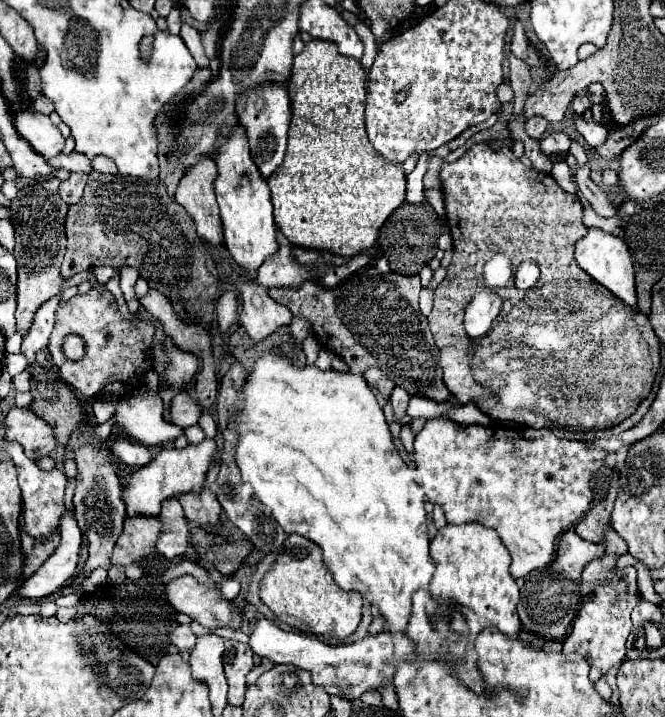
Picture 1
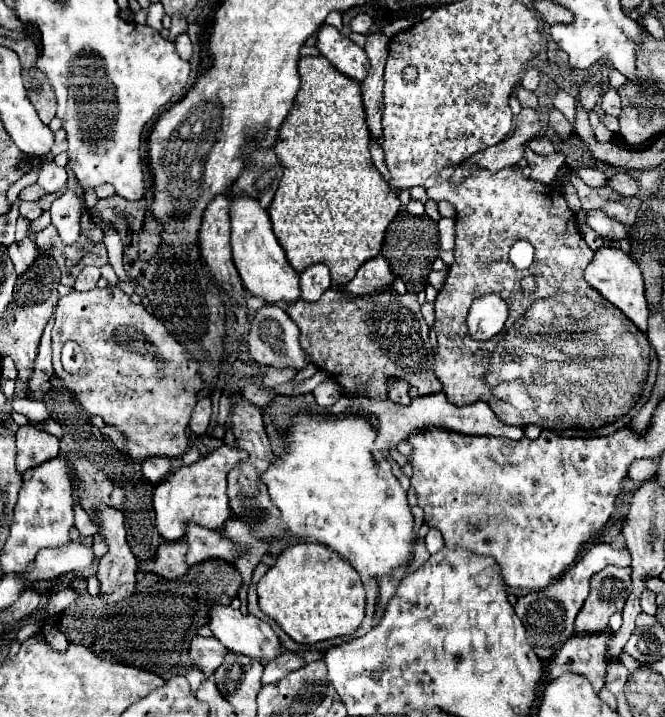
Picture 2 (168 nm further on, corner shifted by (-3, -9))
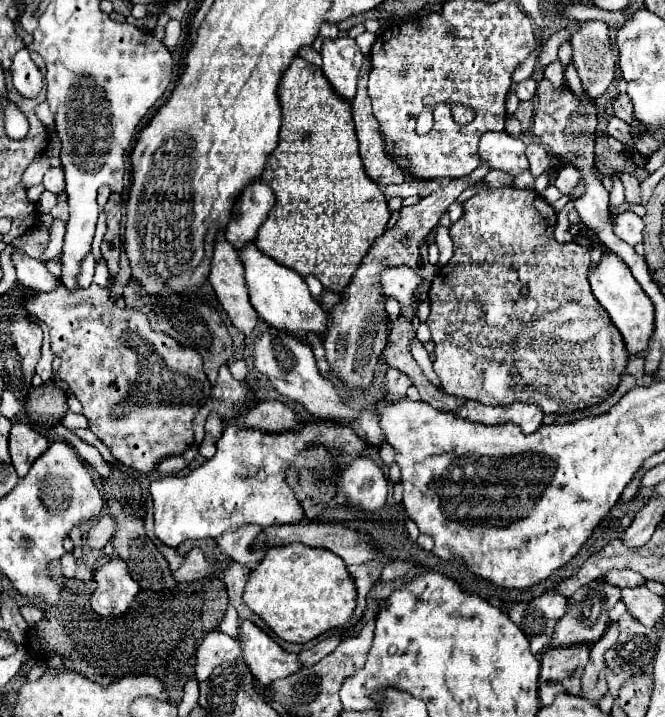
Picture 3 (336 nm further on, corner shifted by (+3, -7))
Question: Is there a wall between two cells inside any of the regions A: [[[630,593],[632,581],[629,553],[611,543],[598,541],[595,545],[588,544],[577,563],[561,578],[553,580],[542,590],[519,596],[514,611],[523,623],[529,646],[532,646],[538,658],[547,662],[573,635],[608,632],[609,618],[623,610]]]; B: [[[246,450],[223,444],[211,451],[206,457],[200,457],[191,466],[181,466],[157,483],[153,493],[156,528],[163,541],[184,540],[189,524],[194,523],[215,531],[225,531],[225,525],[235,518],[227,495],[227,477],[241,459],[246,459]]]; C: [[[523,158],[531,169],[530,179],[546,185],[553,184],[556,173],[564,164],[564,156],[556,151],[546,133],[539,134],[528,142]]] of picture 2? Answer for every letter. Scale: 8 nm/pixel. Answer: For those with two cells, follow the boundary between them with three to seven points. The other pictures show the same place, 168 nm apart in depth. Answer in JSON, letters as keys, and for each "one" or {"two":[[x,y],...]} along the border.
{"A":{"two":[[630,567],[606,565],[589,579],[587,595],[574,618],[574,634]]},"B":"one","C":{"two":[[527,146],[539,155],[550,155],[556,152]]}}

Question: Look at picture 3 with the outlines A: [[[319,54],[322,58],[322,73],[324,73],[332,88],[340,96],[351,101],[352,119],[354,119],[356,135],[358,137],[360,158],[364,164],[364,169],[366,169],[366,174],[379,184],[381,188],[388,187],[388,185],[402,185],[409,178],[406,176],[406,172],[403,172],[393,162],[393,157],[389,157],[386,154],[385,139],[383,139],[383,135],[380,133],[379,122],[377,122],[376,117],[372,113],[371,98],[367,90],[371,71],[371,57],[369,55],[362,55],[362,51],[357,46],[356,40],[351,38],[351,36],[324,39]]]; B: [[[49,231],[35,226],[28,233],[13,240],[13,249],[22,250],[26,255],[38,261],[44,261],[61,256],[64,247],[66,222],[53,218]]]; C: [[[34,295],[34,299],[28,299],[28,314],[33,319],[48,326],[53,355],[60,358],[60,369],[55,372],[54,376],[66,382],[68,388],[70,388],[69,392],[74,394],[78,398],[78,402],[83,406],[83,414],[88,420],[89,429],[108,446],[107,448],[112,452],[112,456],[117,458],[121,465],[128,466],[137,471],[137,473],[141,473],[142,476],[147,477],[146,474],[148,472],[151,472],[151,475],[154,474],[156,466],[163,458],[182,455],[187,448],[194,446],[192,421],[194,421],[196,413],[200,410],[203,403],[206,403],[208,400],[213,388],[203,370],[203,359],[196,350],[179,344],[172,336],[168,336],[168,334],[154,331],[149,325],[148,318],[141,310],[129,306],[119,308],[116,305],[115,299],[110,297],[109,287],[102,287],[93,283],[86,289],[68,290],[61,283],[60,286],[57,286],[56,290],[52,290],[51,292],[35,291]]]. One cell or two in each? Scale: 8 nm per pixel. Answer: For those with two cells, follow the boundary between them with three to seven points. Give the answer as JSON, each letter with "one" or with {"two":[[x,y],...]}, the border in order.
{"A":{"two":[[363,56],[357,73],[356,90],[351,101]]},"B":{"two":[[49,231],[47,243],[42,254],[44,259]]},"C":"one"}

